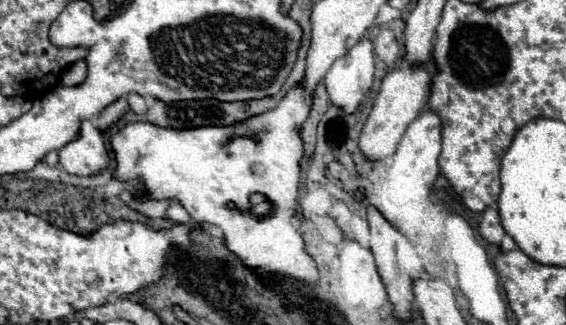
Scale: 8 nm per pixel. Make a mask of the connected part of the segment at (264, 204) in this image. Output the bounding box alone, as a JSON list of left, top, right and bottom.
[249,194,273,218]

